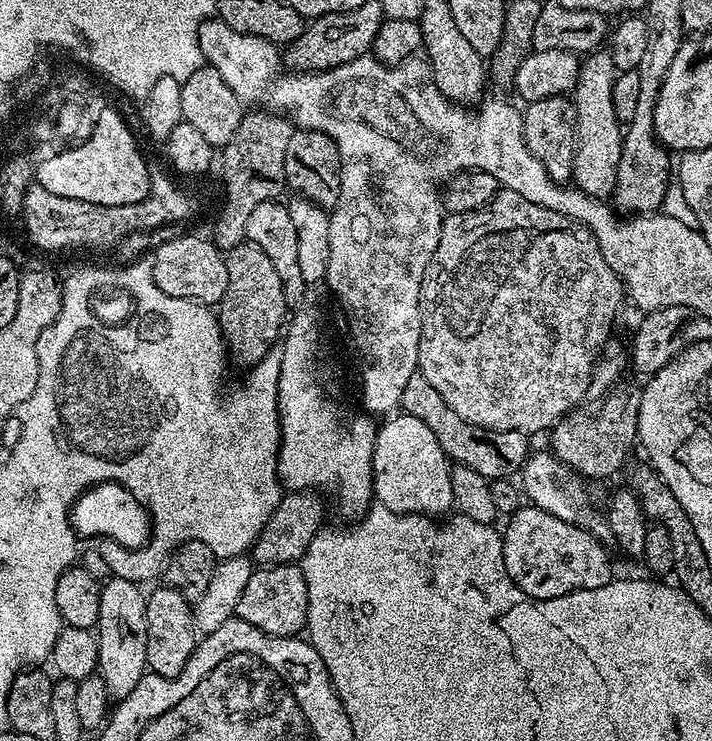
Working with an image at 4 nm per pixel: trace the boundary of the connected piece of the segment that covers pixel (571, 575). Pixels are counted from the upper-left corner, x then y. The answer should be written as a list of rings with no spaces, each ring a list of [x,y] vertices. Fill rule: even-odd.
[[[521,506],[507,517],[506,522],[508,525],[502,528],[506,570],[512,581],[535,600],[549,600],[578,590],[594,590],[614,579],[612,560],[604,549],[607,547],[585,528],[554,518],[554,514],[546,514],[546,510],[535,506]]]

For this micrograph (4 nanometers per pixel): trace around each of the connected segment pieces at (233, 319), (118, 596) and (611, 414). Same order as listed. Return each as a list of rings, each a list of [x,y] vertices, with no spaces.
[[[247,242],[227,249],[226,274],[226,294],[218,305],[220,333],[224,336],[226,352],[231,359],[233,356],[240,364],[254,366],[267,352],[273,351],[275,344],[272,343],[281,339],[286,328],[290,305],[284,297],[282,278],[278,278],[274,262],[270,262],[258,246]]]
[[[113,575],[111,578],[103,581],[100,593],[102,602],[98,605],[98,622],[94,629],[96,638],[96,667],[102,682],[106,682],[109,701],[119,702],[125,700],[142,682],[142,678],[148,672],[148,663],[146,662],[146,596],[142,591],[141,585],[137,581],[129,578],[127,575]]]
[[[608,396],[593,416],[576,415],[569,414],[563,420],[557,420],[551,429],[552,455],[557,456],[577,477],[589,476],[592,480],[600,480],[603,476],[614,475],[631,454],[632,444],[634,448],[638,440],[633,401],[624,396]]]

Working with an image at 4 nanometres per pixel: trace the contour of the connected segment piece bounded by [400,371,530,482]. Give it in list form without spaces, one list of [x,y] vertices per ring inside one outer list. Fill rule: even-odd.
[[[419,371],[414,373],[410,382],[406,382],[406,390],[402,390],[400,408],[407,415],[426,422],[426,426],[434,430],[434,438],[438,438],[438,446],[442,446],[449,461],[464,464],[470,470],[478,470],[478,474],[482,474],[490,482],[504,477],[515,477],[530,455],[529,433],[518,430],[499,432],[474,426],[466,422],[466,418],[458,418],[458,414],[454,414],[454,410],[446,406],[446,398],[442,398],[442,394],[438,394],[438,390],[434,390],[434,386],[430,386],[430,382],[426,382],[426,378]]]

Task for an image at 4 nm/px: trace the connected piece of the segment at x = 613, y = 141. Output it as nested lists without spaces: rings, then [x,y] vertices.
[[[597,50],[582,64],[582,75],[576,81],[574,103],[576,105],[576,153],[571,183],[595,200],[611,197],[616,191],[618,162],[624,149],[622,123],[615,116],[614,90],[617,78],[611,51]]]

